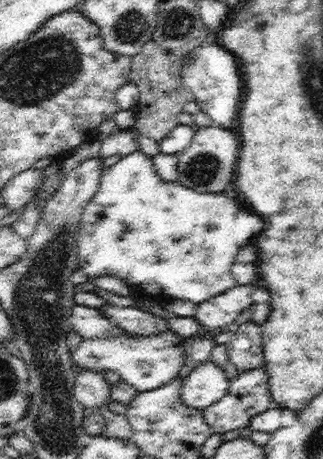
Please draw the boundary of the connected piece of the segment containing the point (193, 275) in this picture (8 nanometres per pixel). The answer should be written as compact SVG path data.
M141 150L105 168L101 190L90 202L82 222L82 237L78 241L81 269L89 277L116 275L136 289L156 290L172 299L198 304L234 290L239 284L234 266L240 251L264 231L264 219L222 192L200 192L179 180L163 178L154 160Z

